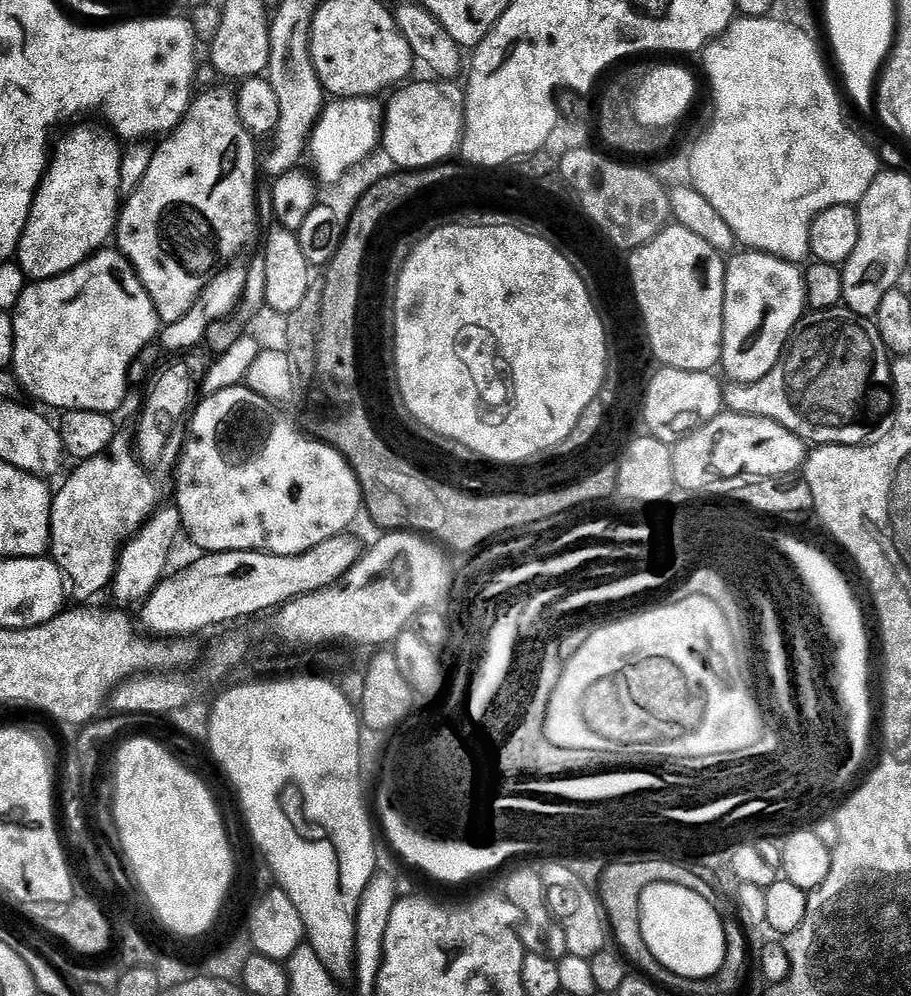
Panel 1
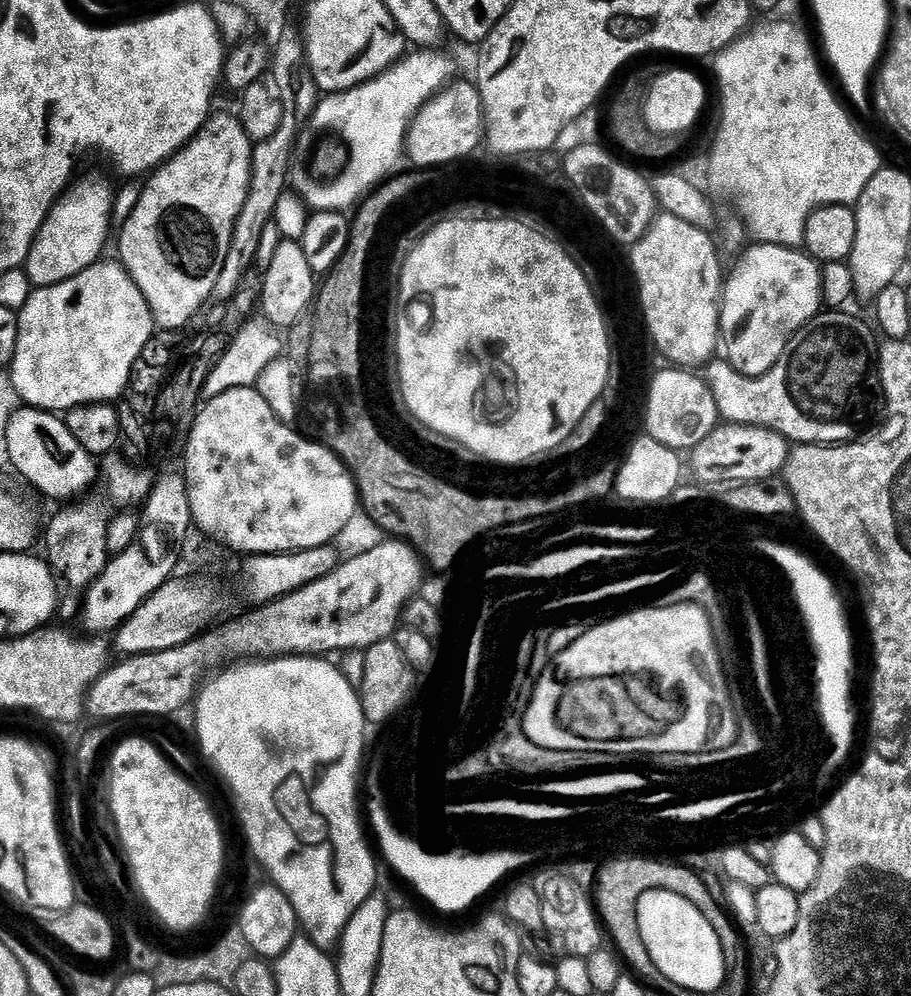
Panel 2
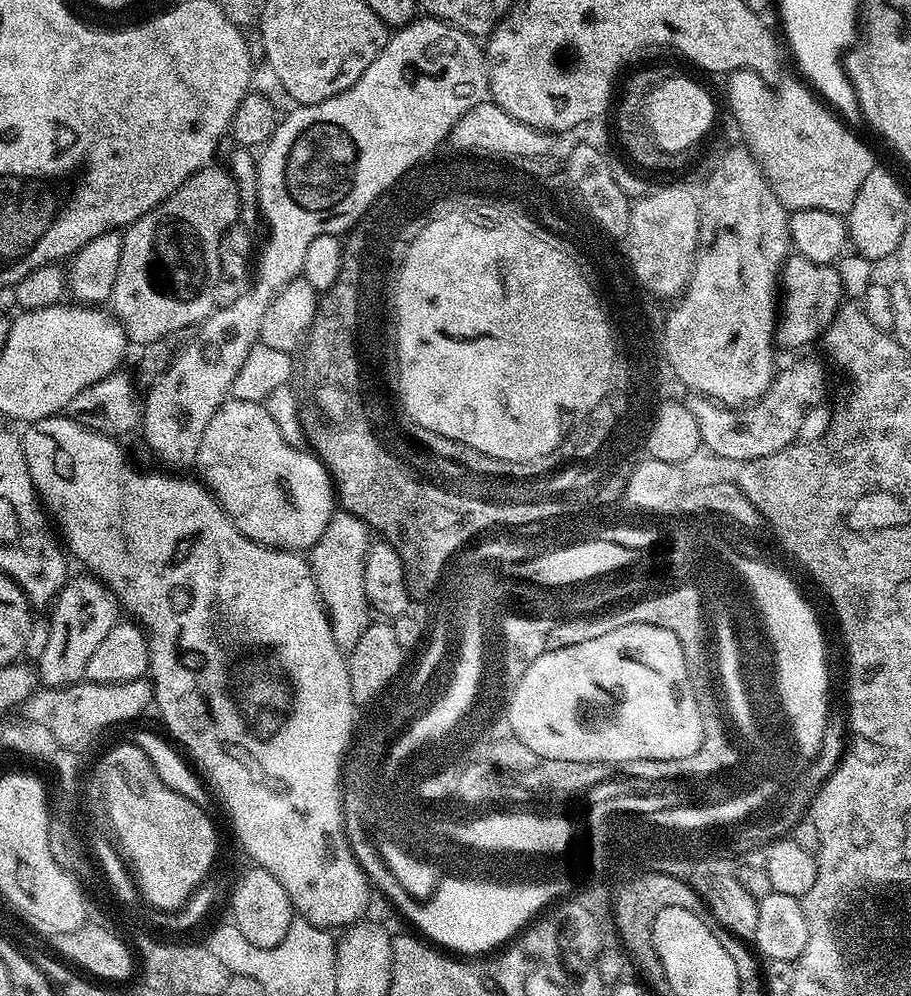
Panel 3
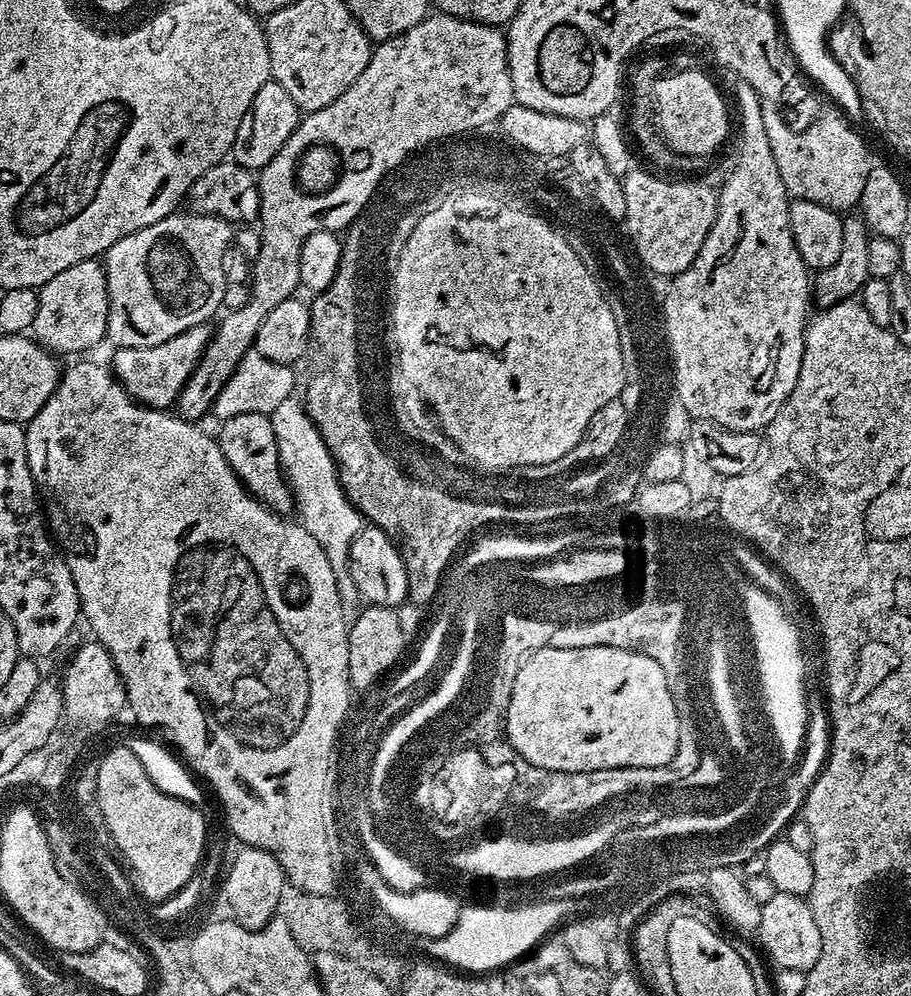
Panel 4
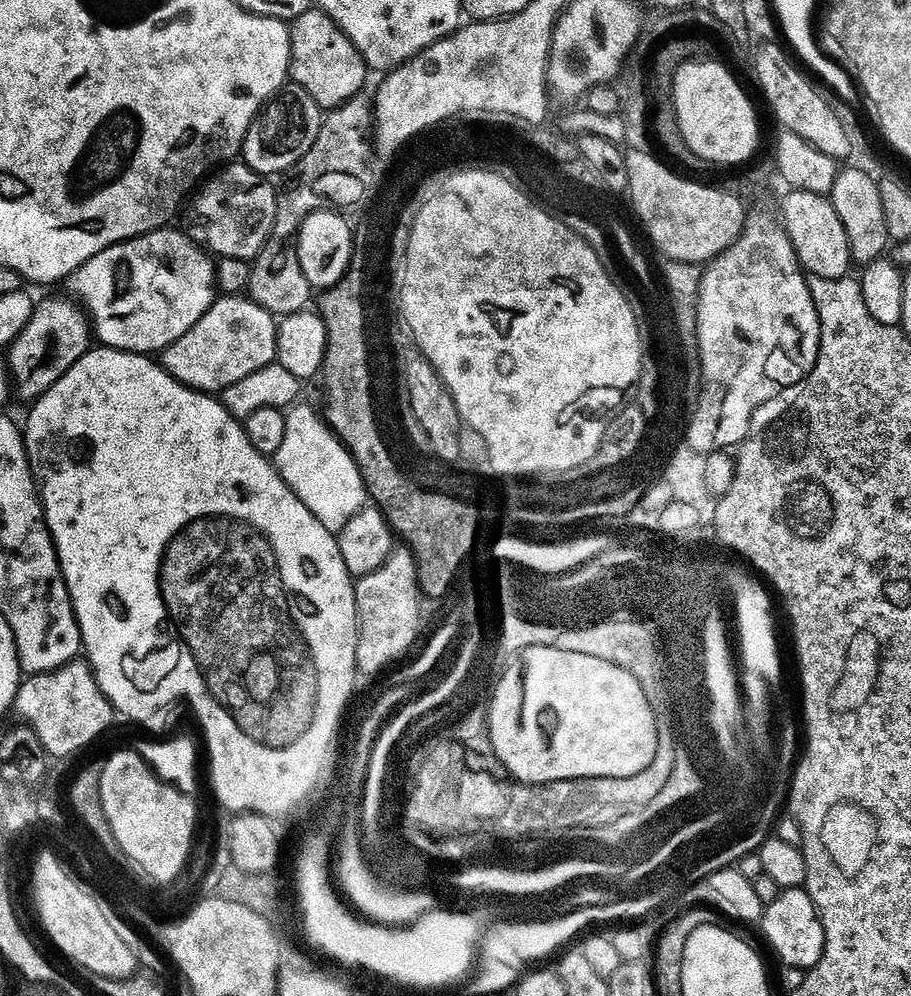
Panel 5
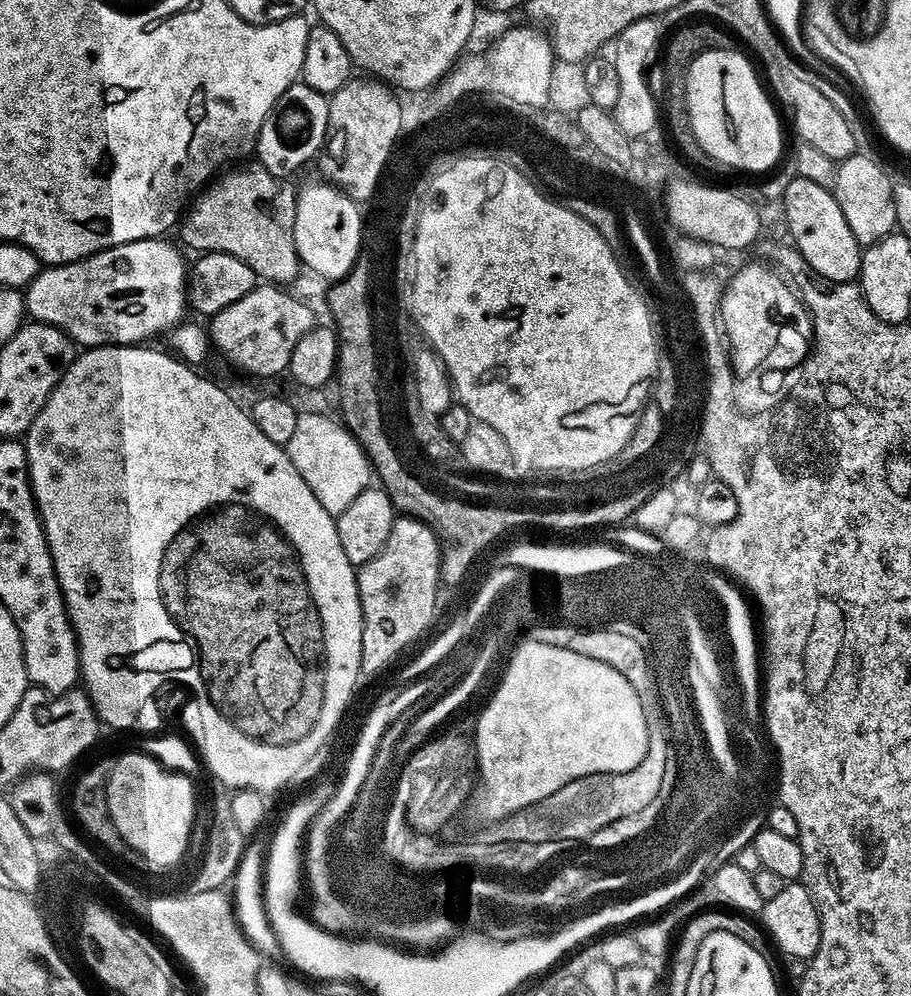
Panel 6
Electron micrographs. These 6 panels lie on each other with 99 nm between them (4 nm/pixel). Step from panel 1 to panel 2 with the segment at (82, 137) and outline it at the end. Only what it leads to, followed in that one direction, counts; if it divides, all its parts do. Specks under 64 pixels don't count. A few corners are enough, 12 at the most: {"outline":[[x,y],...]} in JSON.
{"outline":[[79,180],[32,243],[33,289],[105,255],[114,190]]}

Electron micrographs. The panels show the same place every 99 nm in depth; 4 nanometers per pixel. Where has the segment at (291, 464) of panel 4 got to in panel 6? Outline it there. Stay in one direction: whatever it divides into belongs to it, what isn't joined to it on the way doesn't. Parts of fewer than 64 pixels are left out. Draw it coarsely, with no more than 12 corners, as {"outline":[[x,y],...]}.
{"outline":[[304,412],[288,457],[340,517],[373,487],[368,455],[339,419]]}

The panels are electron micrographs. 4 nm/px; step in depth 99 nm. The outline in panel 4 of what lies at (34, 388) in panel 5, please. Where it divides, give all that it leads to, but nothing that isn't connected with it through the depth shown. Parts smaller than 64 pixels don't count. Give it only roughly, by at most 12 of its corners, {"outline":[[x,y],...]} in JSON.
{"outline":[[83,260],[39,289],[30,332],[65,358],[108,340],[108,269]]}

